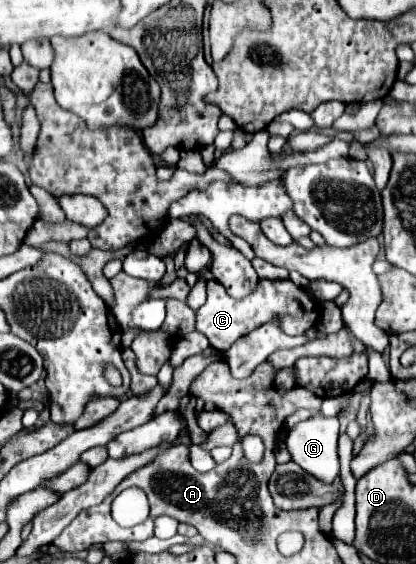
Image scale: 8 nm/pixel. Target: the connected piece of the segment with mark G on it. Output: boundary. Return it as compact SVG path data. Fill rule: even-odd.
M312 415L300 423L296 423L286 437L286 447L292 455L292 461L298 463L308 475L322 483L332 483L340 475L340 459L338 459L338 417Z

